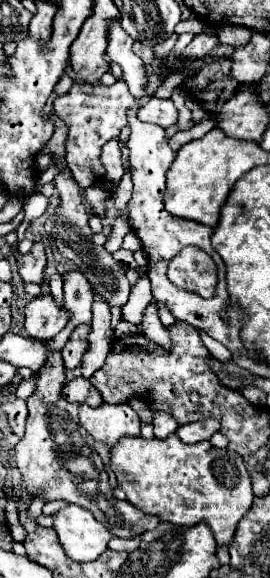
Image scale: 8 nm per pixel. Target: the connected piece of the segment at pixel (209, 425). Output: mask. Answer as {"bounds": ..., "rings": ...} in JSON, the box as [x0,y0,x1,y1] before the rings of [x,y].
{"bounds":[176,419,220,443],"rings":[[[202,419],[190,425],[182,425],[176,429],[176,435],[184,441],[184,443],[198,443],[204,439],[210,439],[216,431],[220,429],[220,423],[216,419]]]}

